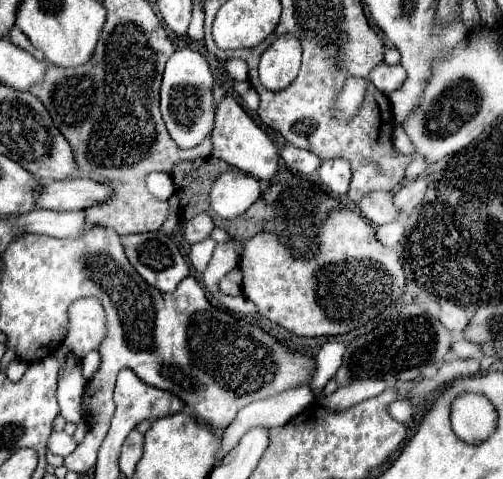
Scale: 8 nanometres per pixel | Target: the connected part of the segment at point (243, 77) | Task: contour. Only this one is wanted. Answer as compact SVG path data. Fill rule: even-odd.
M231 59L225 61L225 69L235 81L247 81L247 63L239 63L237 59Z

